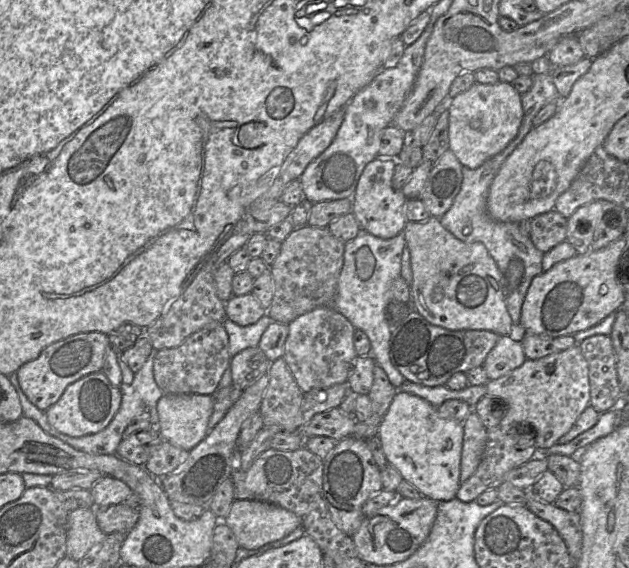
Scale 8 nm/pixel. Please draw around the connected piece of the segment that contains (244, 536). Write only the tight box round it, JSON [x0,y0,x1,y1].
[222,500,303,550]

